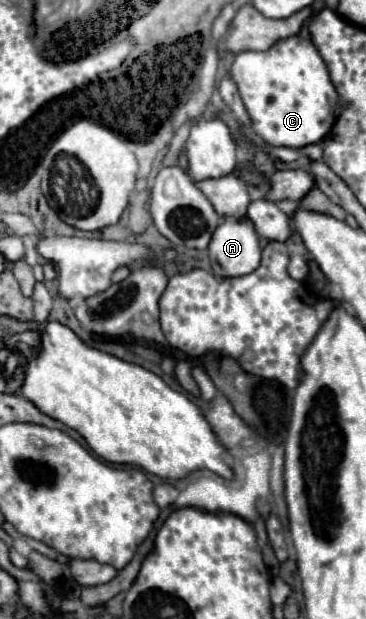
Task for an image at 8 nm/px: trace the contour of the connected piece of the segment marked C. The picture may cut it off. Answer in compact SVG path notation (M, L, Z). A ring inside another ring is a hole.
M300 35L284 39L268 51L240 51L230 71L250 115L252 131L268 145L302 149L320 143L344 109L316 45Z

